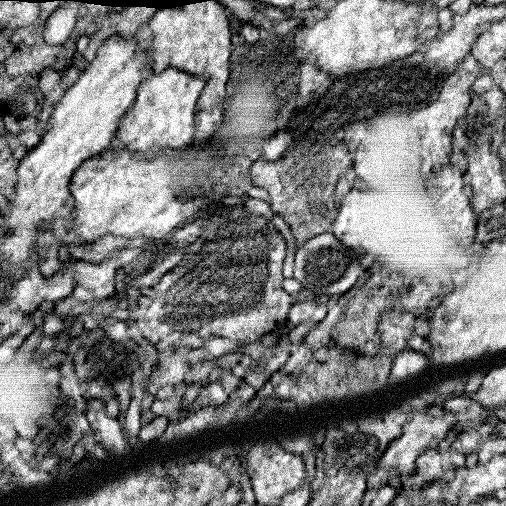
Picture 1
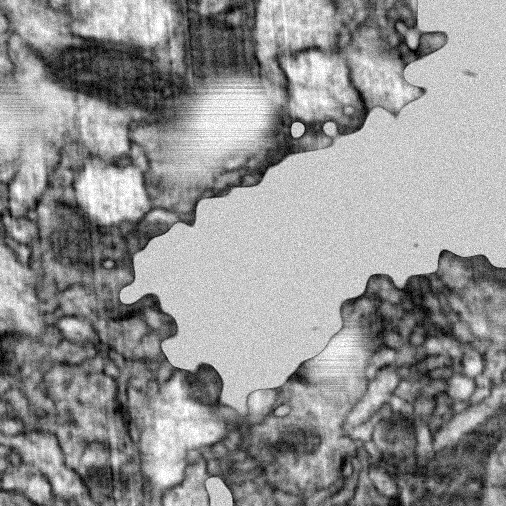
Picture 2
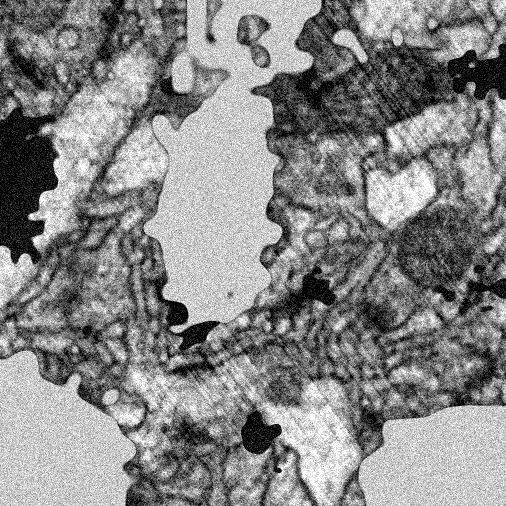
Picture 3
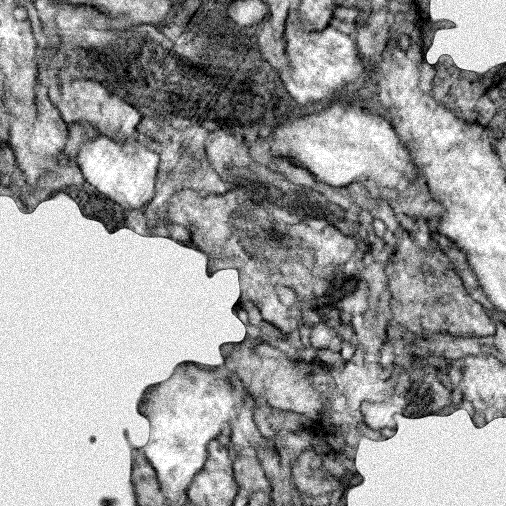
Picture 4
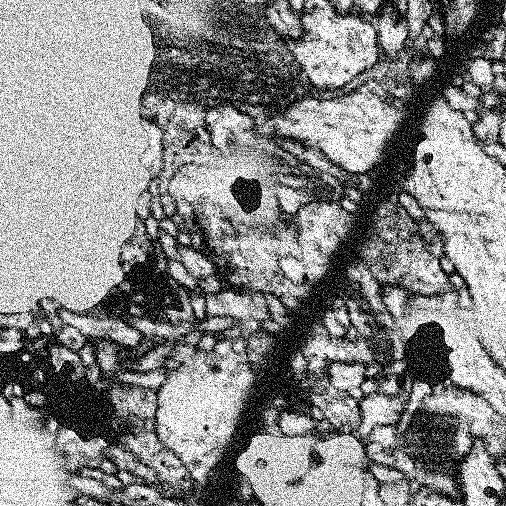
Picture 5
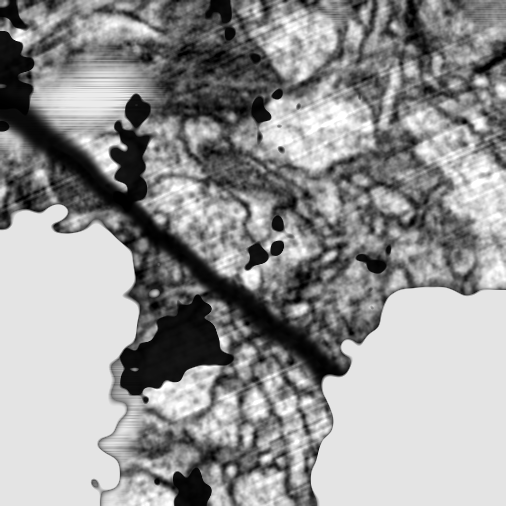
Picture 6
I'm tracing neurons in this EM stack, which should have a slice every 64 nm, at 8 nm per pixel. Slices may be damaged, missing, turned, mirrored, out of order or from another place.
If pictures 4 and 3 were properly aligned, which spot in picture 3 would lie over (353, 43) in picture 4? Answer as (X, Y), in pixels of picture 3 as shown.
(176, 46)

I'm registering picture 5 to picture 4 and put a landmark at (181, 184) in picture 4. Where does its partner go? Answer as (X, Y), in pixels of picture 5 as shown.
(183, 160)

